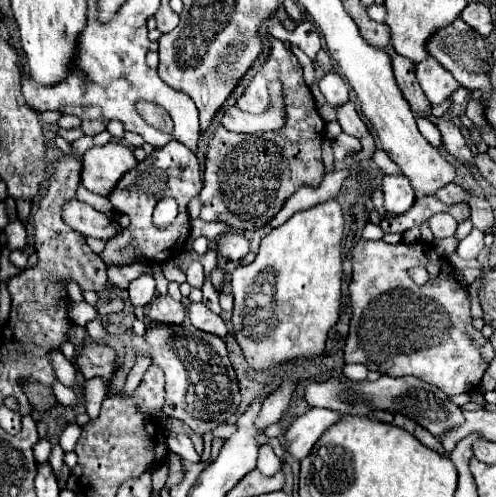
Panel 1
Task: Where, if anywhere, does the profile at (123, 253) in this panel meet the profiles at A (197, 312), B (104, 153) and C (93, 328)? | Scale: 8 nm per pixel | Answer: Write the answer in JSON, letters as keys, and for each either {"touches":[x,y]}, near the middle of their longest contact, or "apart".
{"A":"apart","B":{"touches":[119,179]},"C":"apart"}

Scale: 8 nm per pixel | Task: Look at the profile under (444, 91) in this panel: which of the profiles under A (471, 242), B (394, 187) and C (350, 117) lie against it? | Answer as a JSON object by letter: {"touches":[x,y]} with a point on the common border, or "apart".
{"A":"apart","B":"apart","C":"apart"}

